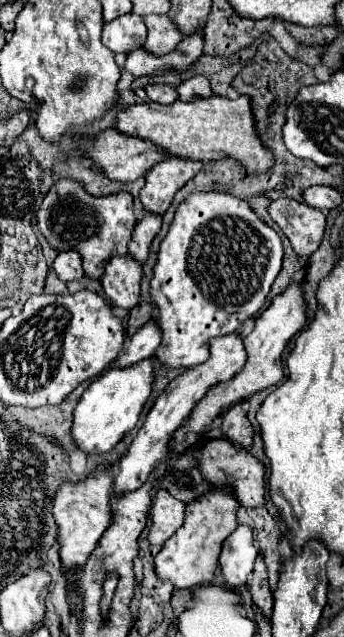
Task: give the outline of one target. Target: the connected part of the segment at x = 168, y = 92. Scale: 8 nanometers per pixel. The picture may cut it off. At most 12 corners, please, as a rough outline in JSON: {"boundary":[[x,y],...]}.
{"boundary":[[150,83],[150,101],[170,105],[178,99],[176,89],[164,83]]}

